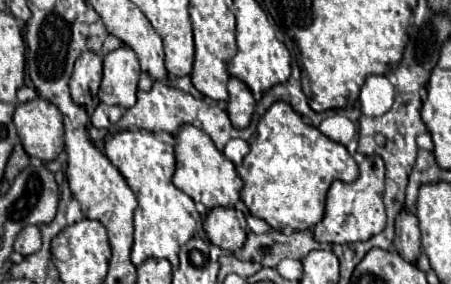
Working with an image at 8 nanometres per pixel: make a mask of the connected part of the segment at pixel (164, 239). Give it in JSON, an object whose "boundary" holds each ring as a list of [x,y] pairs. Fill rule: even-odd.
{"boundary":[[[120,131],[106,141],[104,155],[120,171],[138,199],[138,209],[134,213],[132,263],[140,265],[142,261],[154,257],[168,259],[172,267],[178,267],[178,251],[194,235],[200,215],[194,201],[172,183],[176,169],[172,145],[162,143],[148,131]]]}

